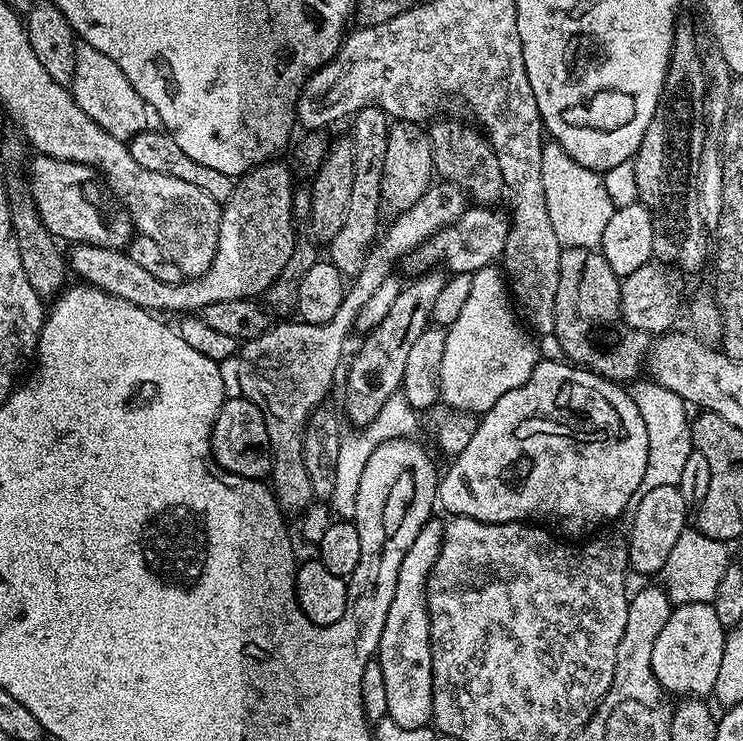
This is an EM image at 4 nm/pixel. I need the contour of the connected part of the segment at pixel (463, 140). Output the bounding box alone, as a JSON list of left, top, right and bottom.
[427,119,504,206]

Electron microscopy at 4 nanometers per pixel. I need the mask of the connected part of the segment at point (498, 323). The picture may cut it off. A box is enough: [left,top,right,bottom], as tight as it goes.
[438,266,538,414]

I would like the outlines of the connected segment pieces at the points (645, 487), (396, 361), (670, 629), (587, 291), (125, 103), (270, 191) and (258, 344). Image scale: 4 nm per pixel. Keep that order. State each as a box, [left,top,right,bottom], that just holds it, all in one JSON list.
[[627,381,694,515],[344,270,447,428],[654,602,726,698],[554,248,650,382],[70,43,150,142],[66,162,298,314],[235,318,348,514]]

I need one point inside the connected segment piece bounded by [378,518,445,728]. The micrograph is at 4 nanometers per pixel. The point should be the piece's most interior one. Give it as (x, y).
(405, 653)

